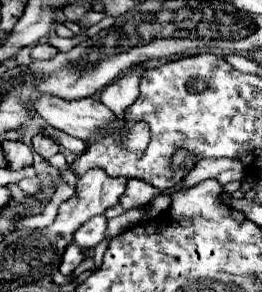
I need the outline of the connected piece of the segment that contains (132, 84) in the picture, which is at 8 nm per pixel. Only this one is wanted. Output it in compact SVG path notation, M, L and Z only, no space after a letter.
M131 69L127 75L117 77L105 91L101 93L101 103L109 107L119 119L123 119L123 113L129 109L129 105L139 95L139 79L145 69Z

